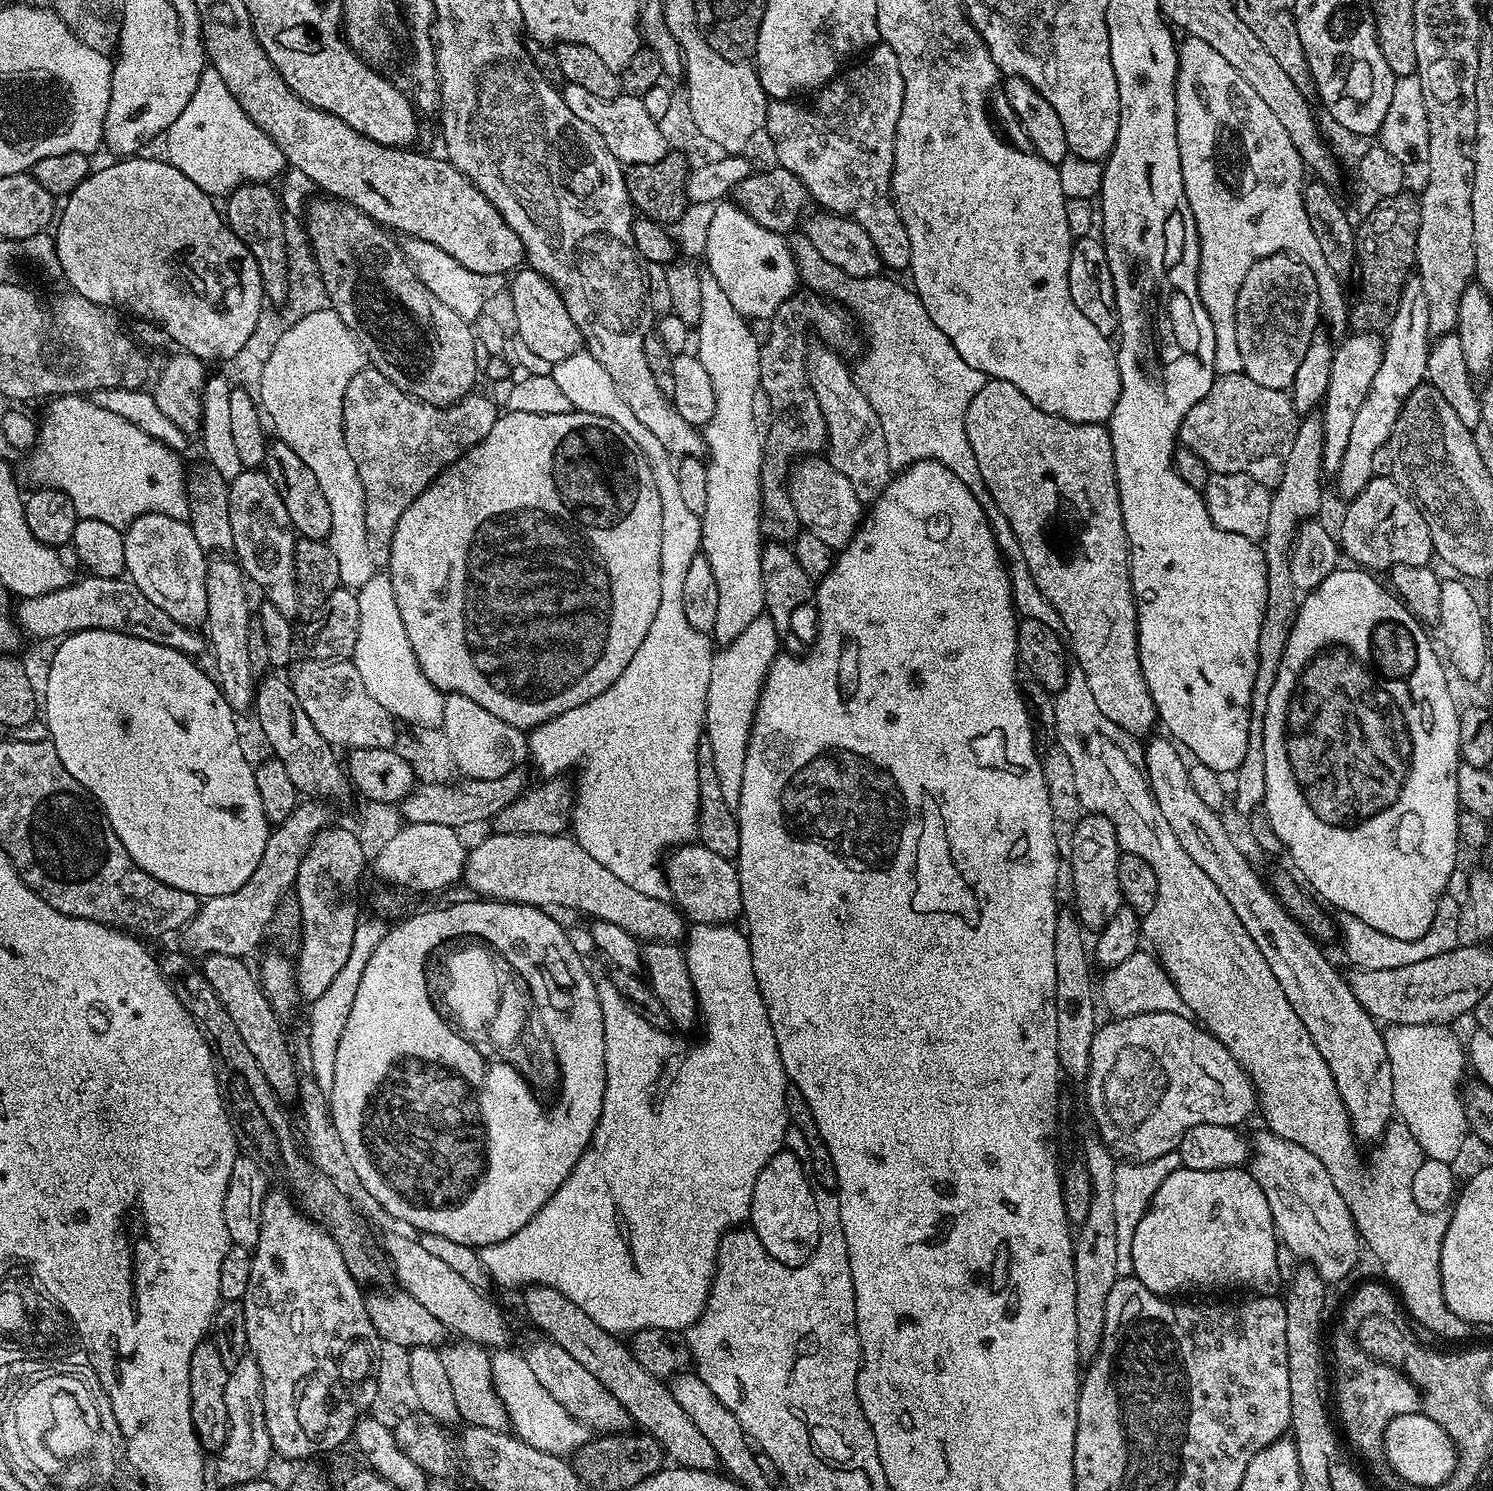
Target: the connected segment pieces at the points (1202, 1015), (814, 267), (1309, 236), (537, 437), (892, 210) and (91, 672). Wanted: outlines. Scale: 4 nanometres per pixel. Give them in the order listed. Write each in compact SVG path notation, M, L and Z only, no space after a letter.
M1079 666L1068 669L1068 677L1062 690L1055 693L1054 722L1056 723L1056 744L1064 751L1068 759L1068 768L1072 771L1072 784L1076 787L1076 796L1080 799L1083 811L1088 814L1105 816L1116 827L1121 849L1130 855L1137 855L1150 864L1157 878L1157 902L1150 913L1142 917L1142 936L1153 944L1155 955L1166 970L1166 974L1178 986L1178 994L1182 994L1182 1002L1186 1002L1189 1013L1207 1031L1212 1033L1230 1054L1244 1068L1256 1087L1258 1108L1264 1111L1267 1131L1275 1136L1293 1140L1301 1144L1314 1158L1326 1166L1326 1174L1334 1182L1338 1194L1348 1203L1352 1212L1352 1221L1356 1224L1357 1233L1370 1251L1376 1255L1380 1268L1384 1271L1383 1279L1404 1299L1404 1308L1425 1328L1436 1336L1445 1336L1448 1340L1460 1340L1470 1325L1458 1318L1446 1306L1446 1298L1442 1294L1442 1278L1440 1277L1440 1251L1446 1238L1446 1226L1449 1213L1424 1212L1414 1202L1414 1174L1418 1170L1422 1153L1418 1142L1414 1142L1414 1134L1404 1124L1393 1123L1390 1128L1392 1140L1384 1138L1379 1141L1380 1148L1372 1152L1368 1160L1369 1180L1364 1177L1362 1169L1356 1165L1356 1152L1352 1149L1354 1129L1348 1118L1348 1111L1338 1094L1338 1086L1334 1082L1334 1074L1330 1074L1330 1066L1326 1066L1326 1058L1314 1046L1314 1038L1302 1026L1302 1018L1294 1014L1294 1006L1286 1002L1286 994L1282 994L1282 986L1278 986L1278 978L1266 966L1266 958L1262 958L1262 950L1254 946L1254 938L1246 934L1246 926L1238 922L1238 914L1226 902L1226 897L1210 877L1203 872L1182 850L1182 842L1174 838L1174 830L1162 818L1162 810L1152 797L1148 788L1148 777L1141 765L1128 753L1123 744L1120 728L1098 707L1098 702L1086 682L1086 674L1082 674Z
M796 235L791 237L790 247L792 257L796 260L799 279L803 283L805 280L808 283L805 285L811 291L829 301L839 302L849 313L852 311L856 315L857 322L860 323L861 330L864 331L865 338L868 339L868 349L865 350L864 357L854 364L854 375L856 385L860 387L862 394L866 394L870 406L874 406L874 414L878 414L878 422L886 438L886 454L892 469L903 470L918 460L936 460L954 474L958 474L958 478L962 478L962 482L971 490L974 498L978 498L990 522L992 532L996 535L996 544L1000 547L1000 555L1004 558L1008 577L1012 583L1012 601L1016 604L1017 613L1026 620L1058 621L1058 610L1054 610L1054 606L1042 594L1042 590L1034 586L1034 577L1030 575L1030 566L1026 566L1022 546L1018 546L1018 538L1014 530L1010 530L1010 522L1006 522L1006 514L998 510L998 502L994 502L990 490L986 490L982 482L982 474L978 474L978 462L974 458L974 450L966 438L964 429L966 410L974 394L982 390L986 379L982 370L974 370L974 366L966 366L966 362L962 362L962 354L958 354L950 338L946 338L946 334L942 334L942 330L934 326L926 306L922 306L920 297L907 283L904 285L896 280L882 280L881 275L866 278L850 277L835 265L826 262L826 259L822 258L818 250L811 245L807 236Z
M1188 36L1178 44L1180 57L1176 71L1176 121L1178 122L1178 154L1182 166L1184 189L1190 210L1194 214L1196 233L1200 239L1200 265L1198 266L1198 294L1210 322L1214 324L1214 366L1217 376L1243 372L1242 353L1238 350L1236 329L1236 303L1242 278L1262 258L1272 252L1286 252L1302 261L1316 280L1316 293L1320 295L1320 315L1327 331L1340 338L1349 331L1349 301L1344 301L1345 285L1326 266L1326 257L1314 238L1306 206L1302 204L1302 190L1306 180L1306 165L1298 154L1286 126L1278 122L1278 114L1258 98L1258 90L1206 42Z
M508 410L497 415L490 434L486 434L486 438L482 438L480 444L473 446L472 451L465 454L462 460L456 461L455 465L449 468L447 473L441 476L429 491L418 494L418 498L414 498L414 502L410 502L410 506L406 506L406 514L402 514L402 518L398 518L398 530L394 530L393 545L390 546L390 558L386 571L393 582L394 599L398 604L398 611L402 616L402 623L410 640L410 646L417 656L422 674L429 682L444 694L457 692L470 698L470 702L478 702L478 706L482 706L482 710L490 710L490 714L494 714L494 718L502 718L502 722L510 722L510 726L521 730L531 730L566 710L574 710L574 706L582 706L582 702L590 702L590 698L598 698L598 694L605 692L620 677L622 670L626 670L630 658L634 658L634 654L638 654L638 646L642 646L642 638L646 638L646 630L650 630L650 622L654 622L654 613L658 610L658 598L662 594L661 562L662 502L658 498L658 489L654 487L654 474L650 474L650 466L646 462L642 450L638 450L634 438L630 438L630 434L626 434L626 430L622 430L622 426L618 426L618 422L610 422L610 418L598 418L598 414L586 414L575 410L562 414L520 413Z
M883 42L867 49L864 58L861 64L853 63L847 70L841 71L835 80L828 81L815 93L816 100L809 104L772 100L764 119L764 128L772 139L777 165L798 177L802 186L806 186L809 197L821 204L821 209L837 216L846 216L862 226L873 240L885 269L907 269L912 263L910 238L892 194L894 142L898 130L898 114L902 114L904 101L902 70L898 54L894 54L894 50L890 50L890 46Z
M82 630L63 637L56 646L56 653L48 664L48 687L42 690L42 712L43 716L45 712L44 720L48 723L47 735L54 750L58 750L58 758L62 758L62 766L66 766L73 778L104 809L104 816L110 826L114 826L114 834L118 834L122 846L126 846L126 854L158 882L166 882L166 886L174 886L174 890L187 890L201 898L234 894L234 890L246 886L246 882L250 882L250 874L254 874L254 870L258 870L258 862L262 862L262 850L266 850L270 825L262 810L253 761L248 761L240 745L240 732L236 729L237 713L224 701L219 683L211 675L208 677L193 657L130 634Z

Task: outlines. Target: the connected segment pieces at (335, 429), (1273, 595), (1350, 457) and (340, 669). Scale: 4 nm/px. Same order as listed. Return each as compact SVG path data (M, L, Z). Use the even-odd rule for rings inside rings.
M329 310L327 312L306 314L305 317L289 325L274 346L273 353L270 354L270 358L265 364L265 369L262 370L261 392L258 399L263 415L267 417L270 424L270 419L272 419L272 424L276 427L275 435L279 437L279 439L284 440L286 446L290 446L290 450L294 450L294 454L298 454L298 458L302 458L302 462L306 462L306 466L310 466L314 478L318 478L318 486L322 490L326 502L330 505L330 534L328 535L326 543L330 546L330 550L334 550L334 559L338 561L338 578L340 579L341 585L353 590L365 586L371 576L378 571L374 563L370 560L369 549L366 546L366 502L364 501L362 482L358 478L358 466L354 466L354 458L350 458L350 450L346 450L346 438L344 437L344 427L342 426L342 402L346 394L346 386L350 386L350 378L354 378L354 374L358 374L358 370L365 367L365 364L366 357L360 348L359 342L357 342L351 330L346 326L346 322L342 322L342 318L337 312Z
M1308 414L1299 421L1290 458L1280 483L1275 485L1271 493L1270 524L1262 539L1266 562L1266 614L1262 614L1262 630L1258 630L1258 674L1254 674L1252 691L1252 696L1260 696L1260 704L1270 702L1270 689L1274 687L1274 678L1278 678L1278 666L1282 662L1282 654L1286 654L1286 642L1290 638L1290 630L1294 630L1300 609L1301 597L1290 574L1291 550L1301 521L1313 519L1320 508L1320 476L1323 467L1322 419L1319 415Z
M1409 278L1404 284L1398 310L1388 323L1386 335L1383 337L1384 353L1378 366L1378 374L1374 374L1374 382L1370 382L1370 394L1362 398L1362 406L1358 406L1358 414L1354 414L1350 439L1346 442L1346 454L1342 454L1340 469L1334 474L1336 488L1344 498L1357 496L1372 481L1374 450L1387 445L1394 430L1394 422L1406 398L1418 385L1425 383L1430 349L1428 322L1428 307L1426 294L1422 291L1422 282L1418 278Z
M313 660L293 663L290 668L290 683L302 710L310 717L310 722L326 738L329 744L348 744L353 748L390 748L398 739L397 721L386 710L370 698L361 675L348 660Z

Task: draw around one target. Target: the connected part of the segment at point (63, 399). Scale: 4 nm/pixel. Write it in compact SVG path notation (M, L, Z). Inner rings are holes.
M60 396L47 401L44 417L39 417L36 447L31 449L28 476L33 485L62 490L74 502L79 519L94 518L124 530L140 515L161 512L183 520L188 507L186 470L180 466L181 458L163 442L144 433L133 422L95 404L91 398Z

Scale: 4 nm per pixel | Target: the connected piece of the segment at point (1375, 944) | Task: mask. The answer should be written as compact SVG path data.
M1445 895L1438 902L1438 910L1434 914L1434 922L1430 922L1430 930L1417 940L1390 938L1390 934L1382 934L1382 930L1374 930L1374 926L1366 926L1362 918L1354 918L1345 912L1338 916L1338 940L1344 943L1344 952L1357 968L1366 970L1394 970L1394 966L1410 966L1410 962L1422 962L1422 958L1434 958L1434 954L1446 954L1446 950L1457 947L1456 935L1460 932L1460 912L1462 905Z

